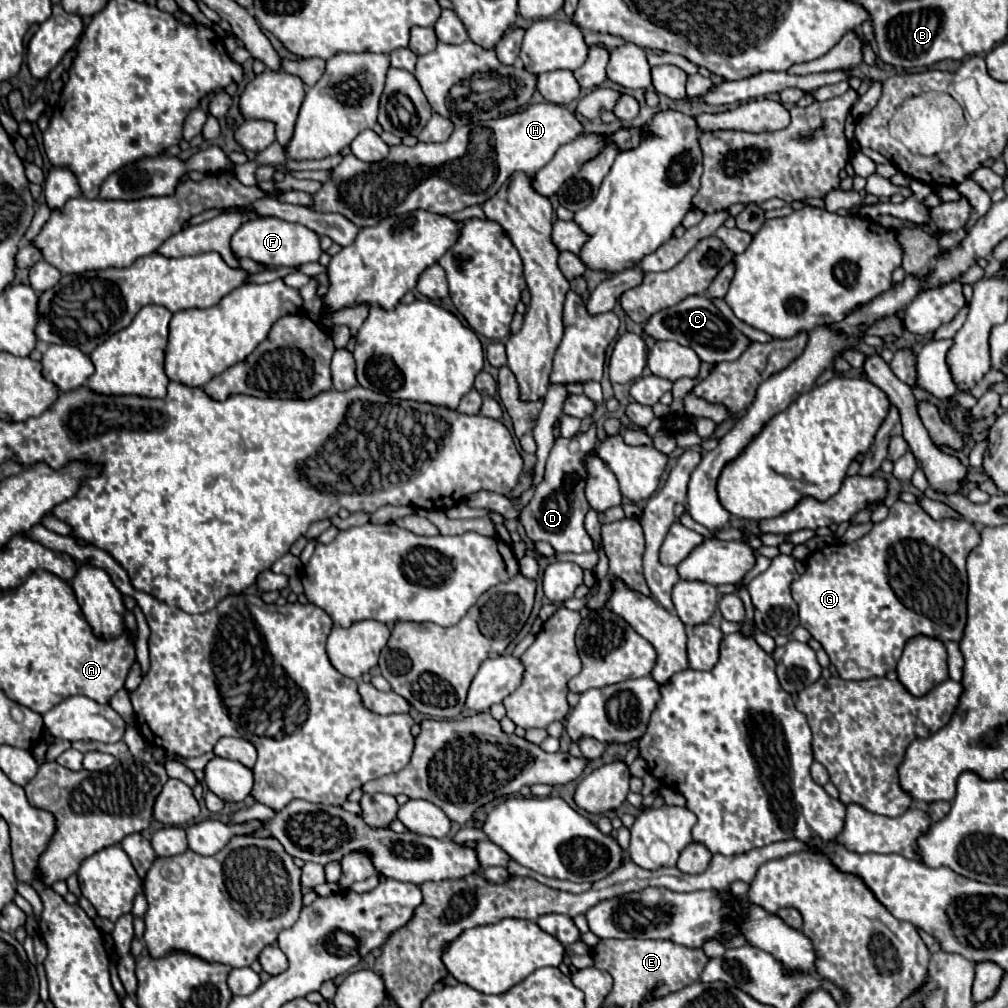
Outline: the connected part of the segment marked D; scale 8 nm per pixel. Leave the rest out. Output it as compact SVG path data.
M590 428L588 432L582 432L582 436L578 438L558 438L554 442L546 462L544 480L536 486L530 504L520 512L520 522L526 528L528 538L532 538L534 542L544 540L552 544L556 552L580 554L594 550L594 542L584 526L586 512L590 510L590 504L584 494L586 478L588 478L586 458L592 456L594 452L594 440L596 440L596 430Z

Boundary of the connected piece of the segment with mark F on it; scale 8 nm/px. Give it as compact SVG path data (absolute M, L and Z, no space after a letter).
M256 218L244 222L232 236L232 252L236 258L252 258L260 264L274 266L300 266L318 262L322 256L320 236L302 224L292 224L280 218Z

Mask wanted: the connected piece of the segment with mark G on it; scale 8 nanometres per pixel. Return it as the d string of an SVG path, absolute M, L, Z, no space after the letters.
M898 500L892 508L886 520L878 522L872 526L872 530L862 536L860 540L852 542L852 544L828 544L822 550L816 550L810 558L808 558L808 566L806 572L792 584L792 596L800 608L800 624L812 634L812 638L816 638L822 648L826 650L826 654L830 656L830 662L836 666L838 676L844 680L868 680L874 676L886 676L886 672L896 670L896 664L904 652L904 646L910 638L914 636L928 636L928 638L936 638L946 642L960 642L964 636L964 628L966 628L966 598L968 598L968 576L966 576L966 556L972 548L976 548L980 544L980 532L976 530L976 526L964 518L946 518L946 520L934 520L930 518L918 504L906 504L902 500Z

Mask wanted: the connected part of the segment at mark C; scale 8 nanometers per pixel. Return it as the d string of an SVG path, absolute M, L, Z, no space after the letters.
M688 296L672 308L656 312L644 326L646 334L656 340L676 340L684 346L690 346L702 362L718 364L726 360L738 360L752 344L752 340L742 334L724 314L714 306L708 296Z

